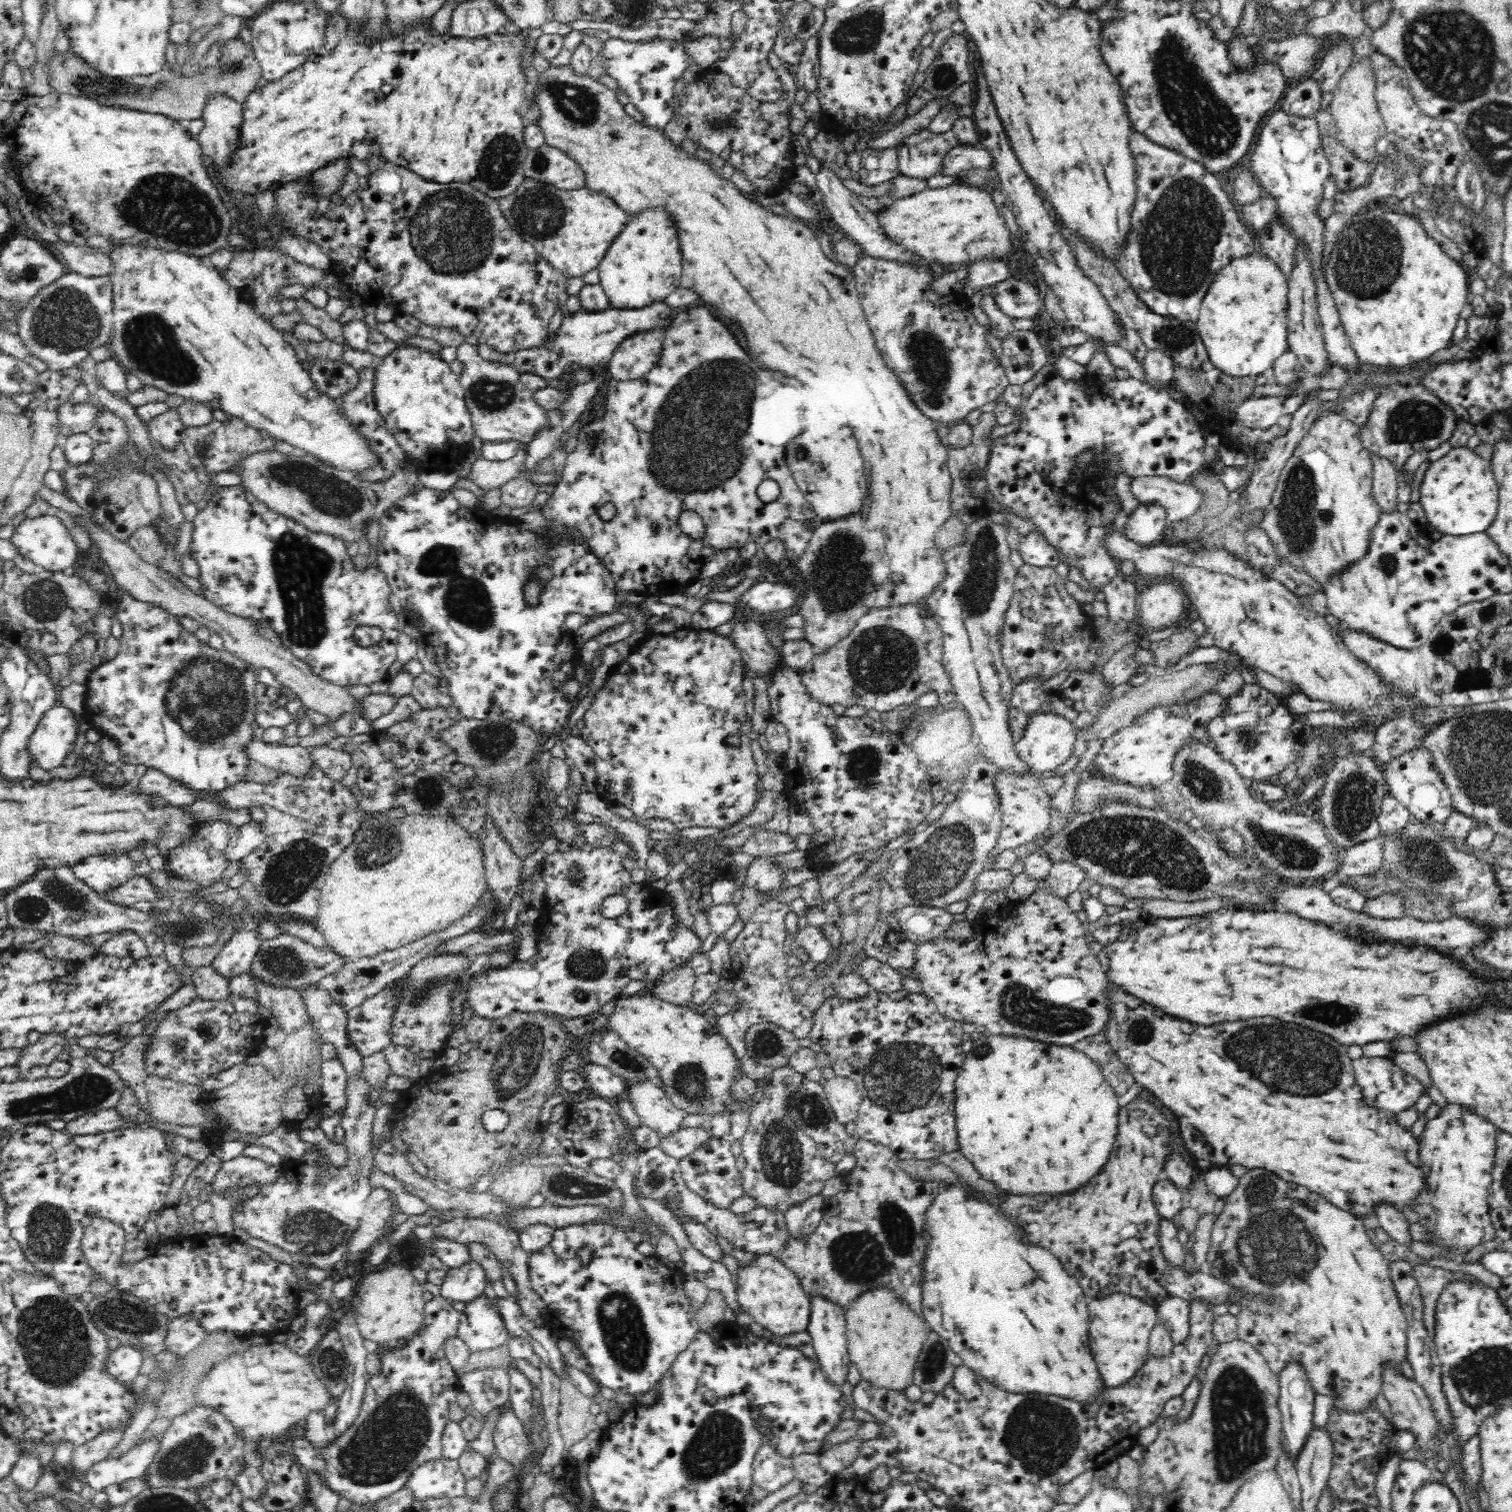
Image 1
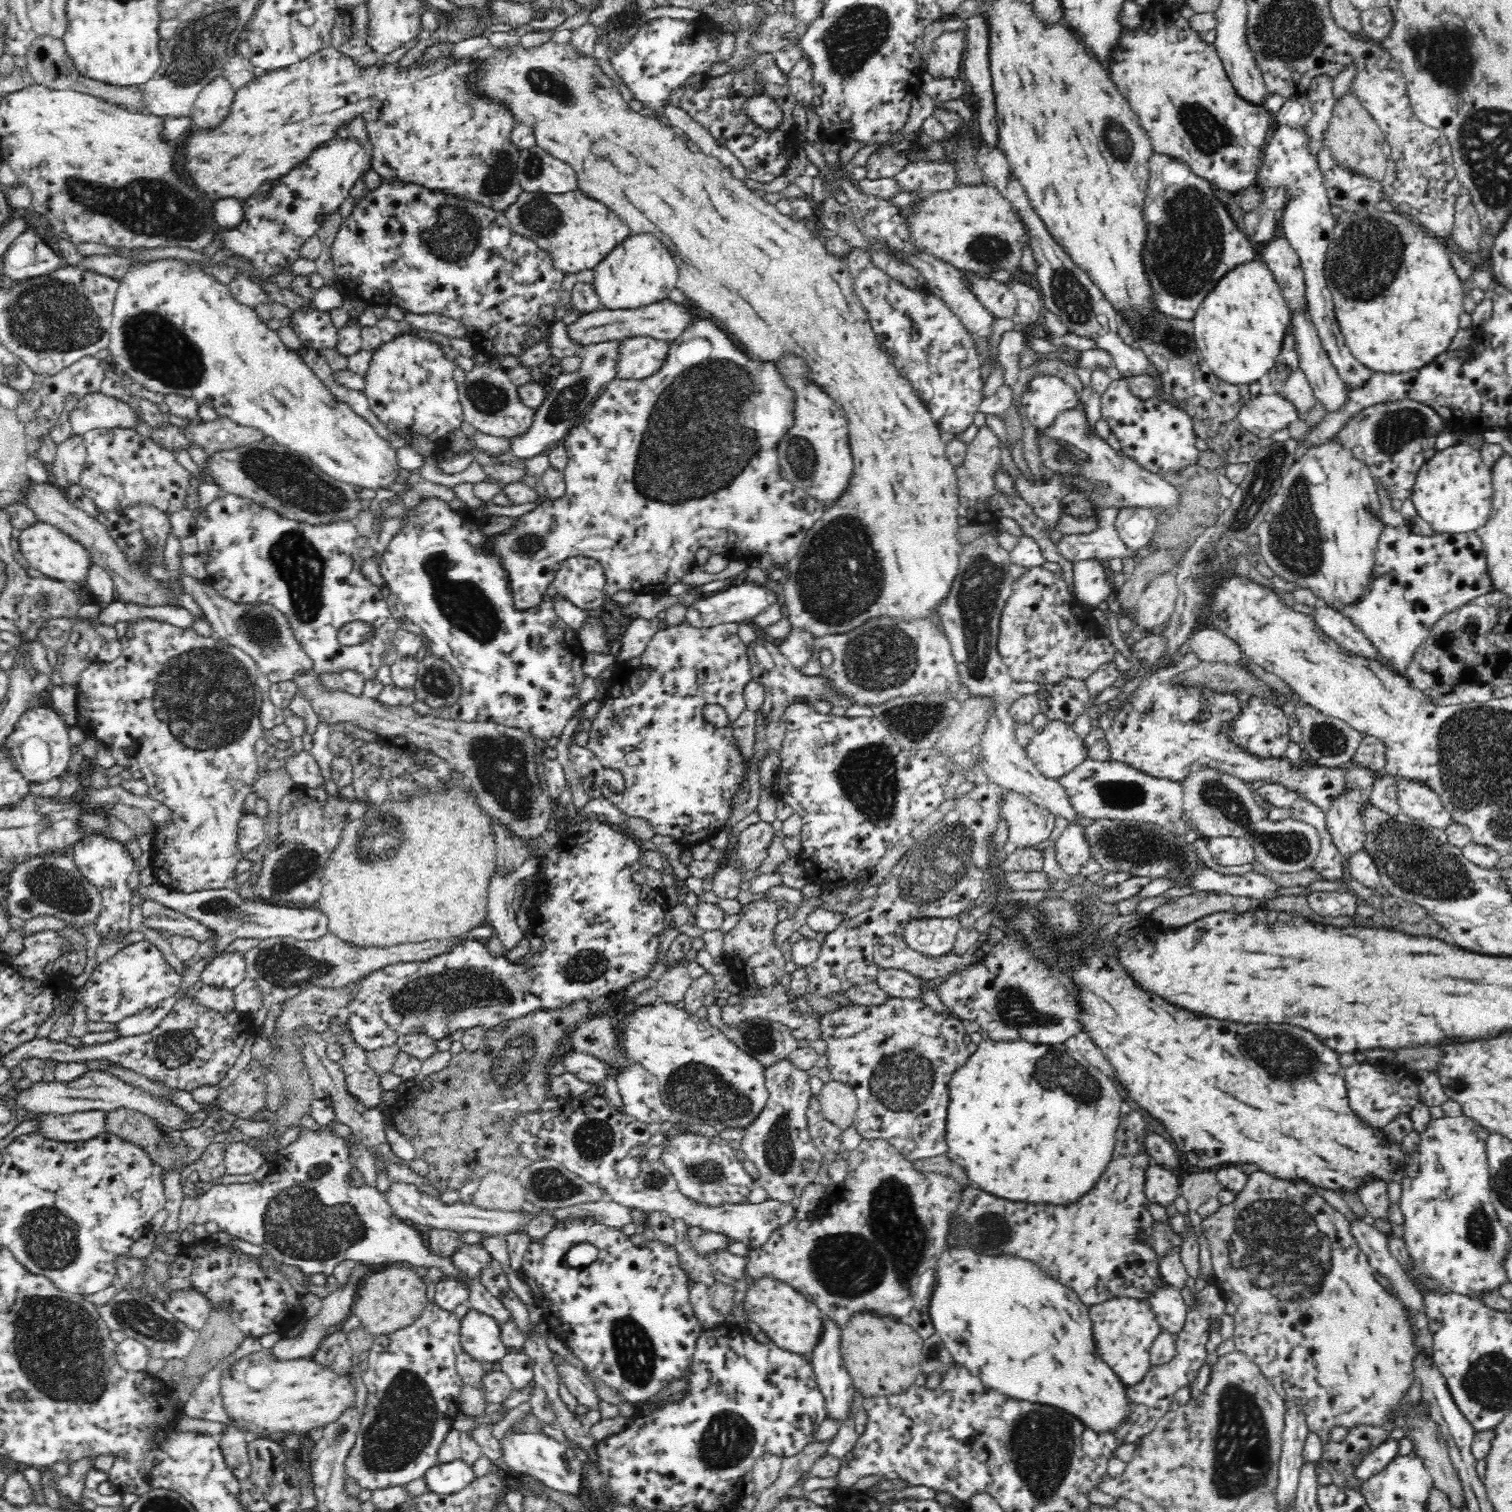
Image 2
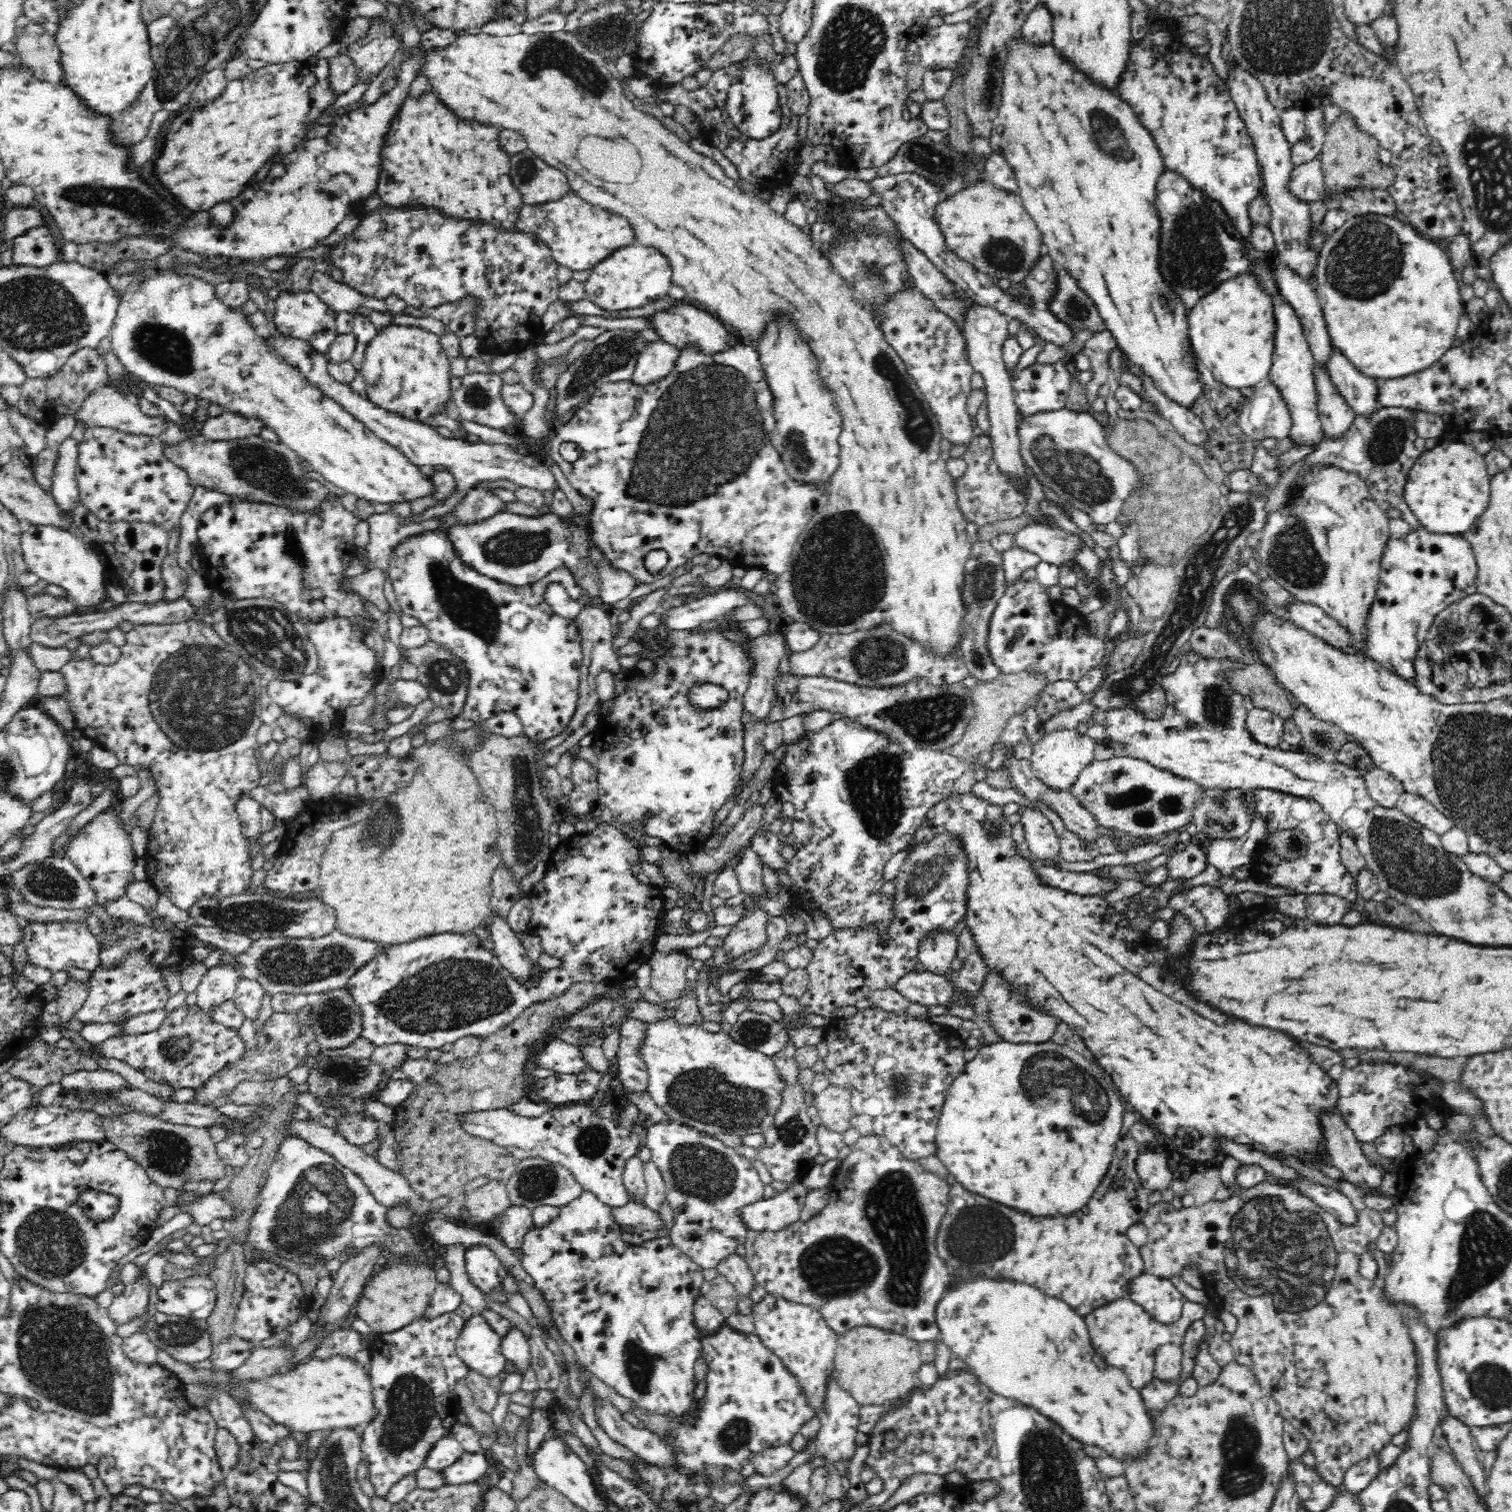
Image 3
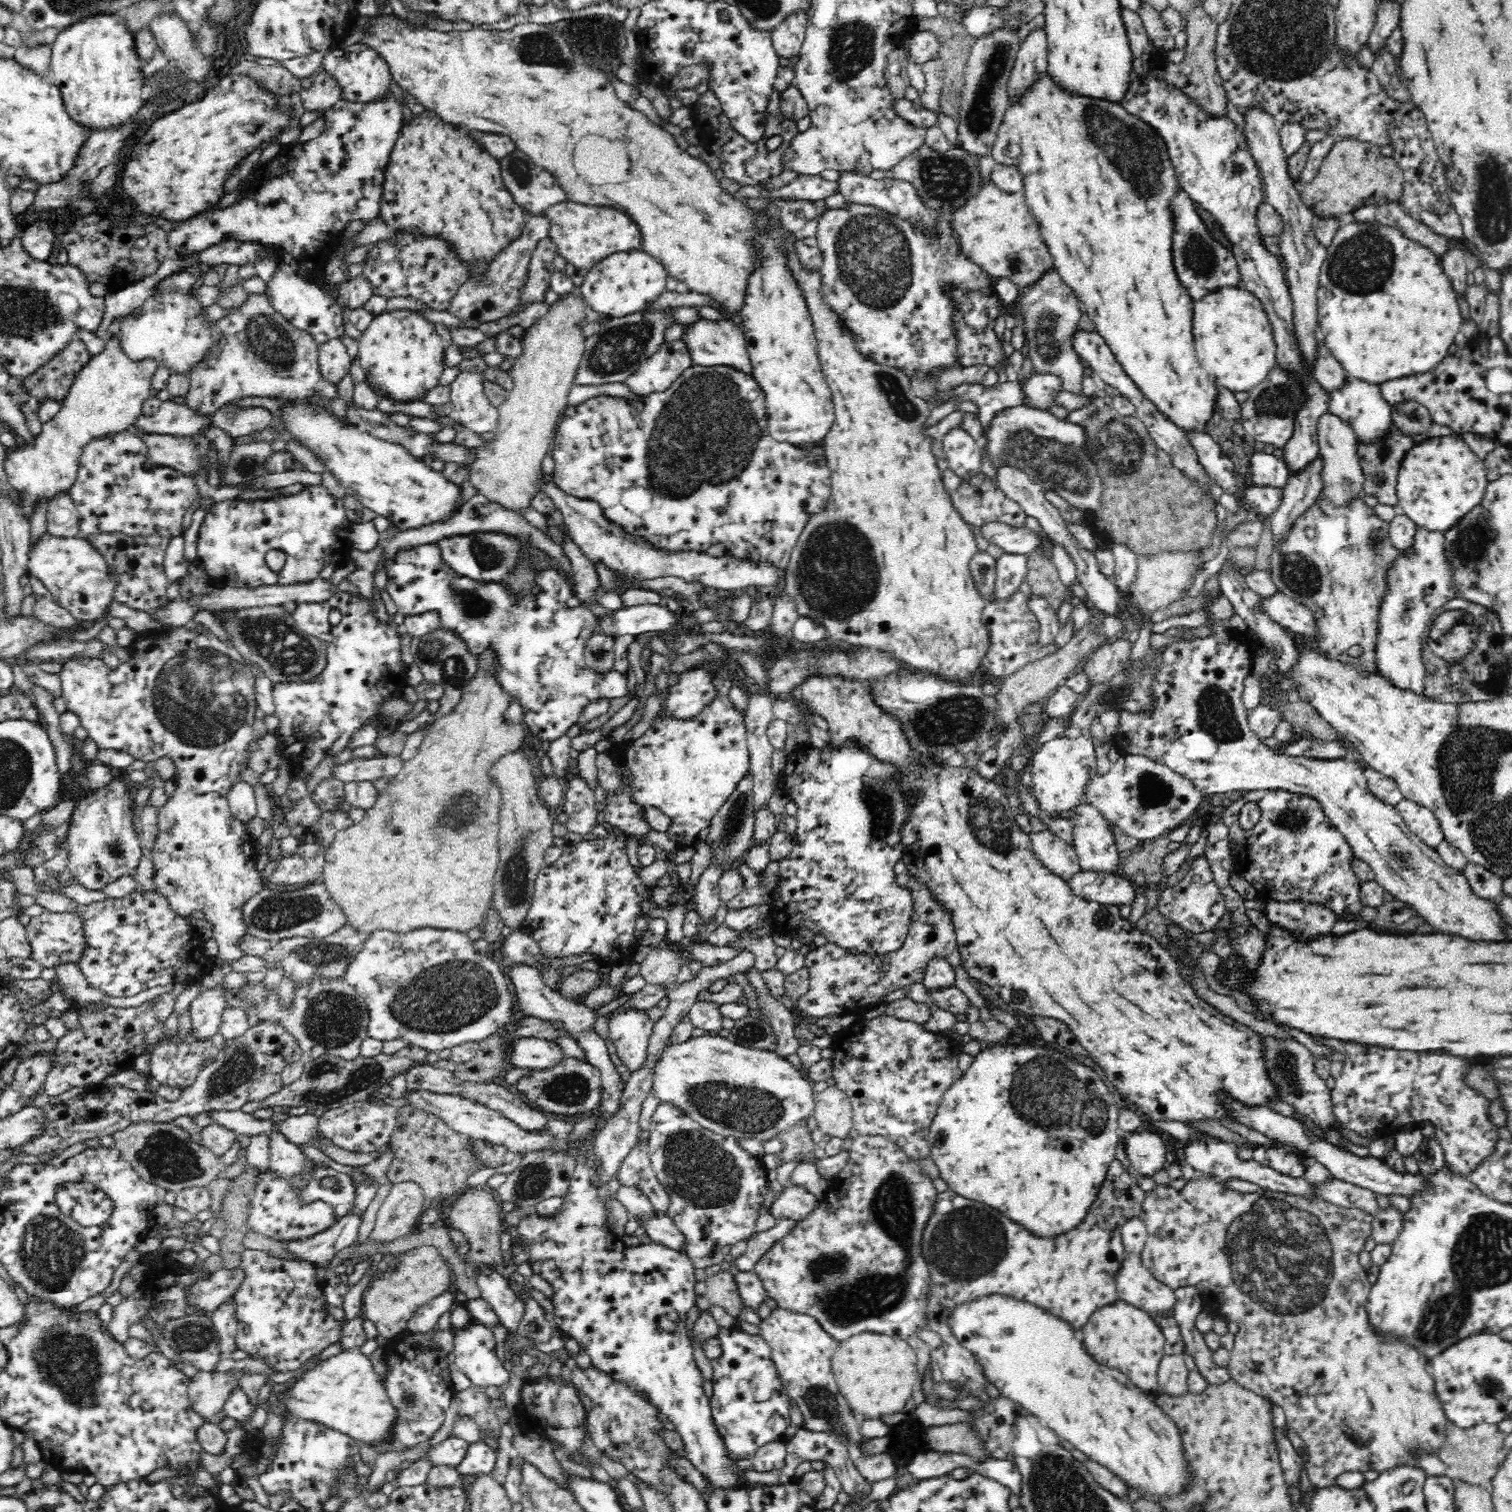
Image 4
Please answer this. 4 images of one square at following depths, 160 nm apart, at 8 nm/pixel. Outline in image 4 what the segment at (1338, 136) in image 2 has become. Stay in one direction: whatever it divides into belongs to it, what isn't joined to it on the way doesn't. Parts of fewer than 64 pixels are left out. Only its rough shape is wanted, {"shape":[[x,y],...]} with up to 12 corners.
{"shape":[[1334,138],[1300,195],[1316,217],[1399,200],[1403,170]]}

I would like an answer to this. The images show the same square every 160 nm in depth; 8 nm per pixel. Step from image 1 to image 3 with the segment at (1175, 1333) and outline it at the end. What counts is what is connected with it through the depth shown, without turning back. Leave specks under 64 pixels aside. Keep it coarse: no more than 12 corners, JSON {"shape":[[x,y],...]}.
{"shape":[[1144,1273],[1128,1298],[1165,1325],[1185,1297],[1167,1278]]}

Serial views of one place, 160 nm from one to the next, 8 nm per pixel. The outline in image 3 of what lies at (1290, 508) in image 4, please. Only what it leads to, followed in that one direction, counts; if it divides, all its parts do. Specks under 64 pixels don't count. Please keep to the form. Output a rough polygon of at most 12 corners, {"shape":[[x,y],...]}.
{"shape":[[1416,410],[1356,414],[1323,436],[1322,461],[1356,471],[1377,502],[1408,512],[1408,472],[1426,452]]}

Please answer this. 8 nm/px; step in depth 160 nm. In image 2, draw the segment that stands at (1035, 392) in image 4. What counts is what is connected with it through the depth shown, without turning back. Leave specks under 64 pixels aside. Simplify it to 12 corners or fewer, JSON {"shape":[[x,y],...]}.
{"shape":[[1035,375],[1021,396],[1037,436],[1081,398],[1060,376]]}

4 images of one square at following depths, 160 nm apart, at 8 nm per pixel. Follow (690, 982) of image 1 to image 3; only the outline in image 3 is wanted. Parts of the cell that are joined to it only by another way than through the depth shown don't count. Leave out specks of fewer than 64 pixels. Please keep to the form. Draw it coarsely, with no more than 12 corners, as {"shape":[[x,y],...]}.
{"shape":[[656,952],[650,986],[663,1002],[677,1002],[691,988],[689,957]]}

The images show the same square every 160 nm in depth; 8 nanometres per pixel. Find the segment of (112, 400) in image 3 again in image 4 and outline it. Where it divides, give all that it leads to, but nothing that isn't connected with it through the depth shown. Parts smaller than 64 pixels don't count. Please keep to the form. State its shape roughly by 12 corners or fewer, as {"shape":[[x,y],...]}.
{"shape":[[171,397],[158,412],[140,413],[138,434],[201,436],[209,418]]}

